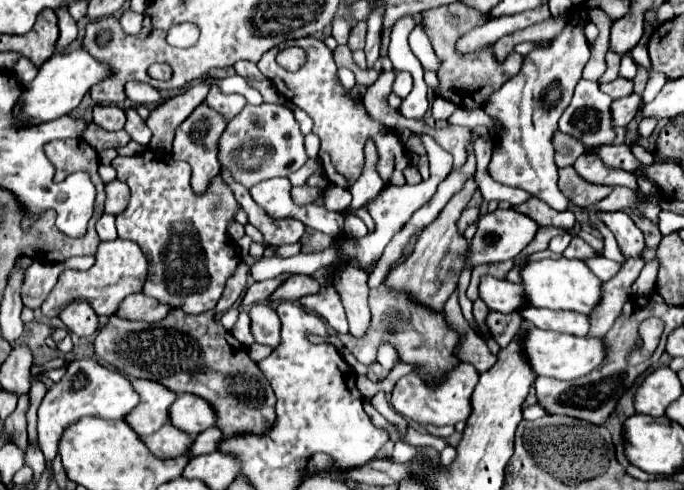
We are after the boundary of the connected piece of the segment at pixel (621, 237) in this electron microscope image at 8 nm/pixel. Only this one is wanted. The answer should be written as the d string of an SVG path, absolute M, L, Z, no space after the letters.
M599 212L599 218L609 226L609 230L615 234L617 244L625 258L641 258L645 250L643 232L635 226L635 222L625 212Z

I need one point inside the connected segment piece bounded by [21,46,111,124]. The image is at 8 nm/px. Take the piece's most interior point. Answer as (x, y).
(62, 81)

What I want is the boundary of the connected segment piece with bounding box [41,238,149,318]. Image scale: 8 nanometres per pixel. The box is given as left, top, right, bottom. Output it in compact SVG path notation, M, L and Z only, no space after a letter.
M121 238L109 240L109 242L101 242L95 256L97 256L97 262L87 272L65 270L59 276L59 282L55 284L53 292L49 294L49 298L41 306L41 312L47 318L59 316L59 312L65 306L69 306L71 300L79 300L79 298L91 302L91 308L97 312L97 316L111 316L111 314L117 312L117 308L119 308L121 300L125 300L125 296L141 292L141 288L145 284L149 260L141 252L139 244L129 242L129 240L121 240Z

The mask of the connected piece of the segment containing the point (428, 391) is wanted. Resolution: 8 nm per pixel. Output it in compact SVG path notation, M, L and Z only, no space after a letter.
M461 362L437 386L425 386L419 380L419 376L415 376L415 374L407 374L407 376L399 378L393 388L391 402L393 402L393 408L401 416L411 418L415 422L435 424L435 426L457 424L457 422L465 422L471 416L471 394L473 394L475 384L477 384L477 370L471 364Z

